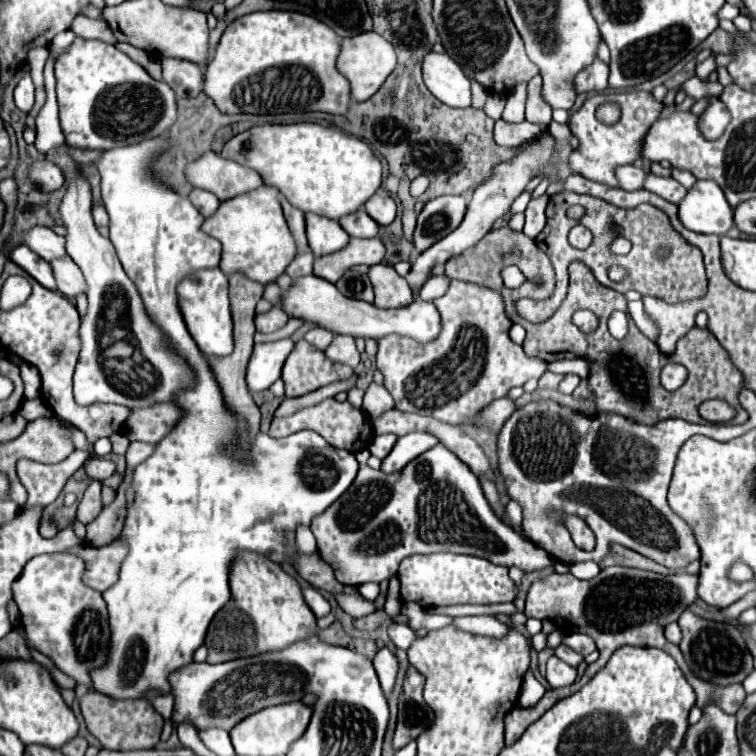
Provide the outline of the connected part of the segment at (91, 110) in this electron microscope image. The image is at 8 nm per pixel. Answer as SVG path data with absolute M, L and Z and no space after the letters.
M76 38L54 64L60 126L66 144L86 150L110 150L162 136L176 122L174 90L148 76L148 72L100 40Z

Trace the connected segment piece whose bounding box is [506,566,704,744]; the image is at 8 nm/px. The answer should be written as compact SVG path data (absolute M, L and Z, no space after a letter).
M608 566L592 580L578 580L568 572L568 574L552 574L534 582L526 598L526 616L538 620L548 618L564 632L566 632L566 624L576 624L578 632L588 634L596 640L600 658L594 664L590 664L584 676L572 686L548 690L540 698L540 702L532 708L514 708L506 716L506 744L514 744L524 734L524 730L532 722L536 722L546 710L550 710L558 700L578 692L588 680L594 678L594 674L600 668L606 666L612 652L622 646L654 646L672 654L672 658L678 662L686 680L696 692L696 706L704 708L704 680L692 674L692 670L688 670L688 664L684 662L680 648L664 638L664 628L670 622L676 622L680 614L698 598L696 586L698 586L698 576L692 574L682 572L682 574L664 576L664 574L654 574L654 572L624 568L624 566Z

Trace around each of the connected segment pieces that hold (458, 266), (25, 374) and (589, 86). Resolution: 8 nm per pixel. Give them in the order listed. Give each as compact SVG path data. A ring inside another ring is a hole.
M502 226L502 228L496 228L496 230L488 232L484 236L484 240L480 240L480 244L472 246L472 250L464 250L464 254L458 254L456 258L450 258L444 264L444 268L446 268L448 278L456 278L456 280L464 280L464 282L472 282L472 284L478 284L478 286L498 290L502 294L502 298L504 298L508 318L512 322L518 322L520 316L516 314L514 302L518 298L528 296L528 292L532 292L532 288L534 288L532 282L530 282L532 276L538 276L538 268L546 268L546 256L544 256L544 260L542 260L542 256L544 256L544 252L524 232L514 232L508 226ZM510 264L516 264L520 268L520 272L526 276L526 282L520 288L514 288L514 290L506 288L502 284L502 276L500 276L500 270L510 266Z
M22 362L20 364L20 372L22 372L22 380L24 380L24 396L26 398L36 398L40 396L40 374L36 370L36 366Z
M596 60L592 66L584 68L576 76L576 92L602 92L608 86L608 66L602 60Z

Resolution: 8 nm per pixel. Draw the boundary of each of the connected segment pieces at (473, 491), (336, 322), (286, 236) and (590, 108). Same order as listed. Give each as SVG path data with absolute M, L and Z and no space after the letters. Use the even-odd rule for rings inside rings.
M436 444L428 452L420 454L398 474L384 474L382 470L372 470L370 466L360 466L356 480L324 514L312 518L310 526L318 542L318 552L324 562L328 562L336 574L336 580L344 586L360 586L364 582L382 582L398 572L400 562L412 554L430 552L456 552L486 558L498 566L520 568L522 572L544 570L554 564L554 560L532 542L518 536L508 524L504 524L490 508L478 478L472 470L460 462L446 446Z
M314 274L294 280L294 286L286 292L280 306L290 316L324 326L336 334L350 334L354 338L360 336L360 338L378 340L388 334L404 334L404 336L414 338L418 342L430 342L440 332L440 314L436 312L432 302L424 302L420 298L414 298L414 302L410 302L408 306L384 310L384 308L378 308L378 306L368 304L364 300L346 298L344 294L338 292L338 288L334 284L330 284L328 280L322 280Z
M260 186L252 192L246 192L244 196L220 202L220 210L216 210L212 218L204 220L202 230L212 238L220 240L220 270L226 276L244 274L246 278L252 278L260 284L268 284L274 282L280 274L284 274L286 266L296 256L296 244L286 226L278 200L278 190L270 186Z
M626 92L626 94L598 94L592 96L584 102L584 106L572 114L570 118L570 130L574 136L578 136L580 146L570 154L570 168L576 174L582 174L584 178L608 184L608 186L618 186L618 180L614 176L616 166L632 164L636 158L640 158L640 148L642 140L648 132L648 128L656 122L658 114L662 112L662 104L654 100L652 94L648 92ZM606 102L618 102L620 106L620 120L616 124L604 124L596 118L596 108L606 104Z

